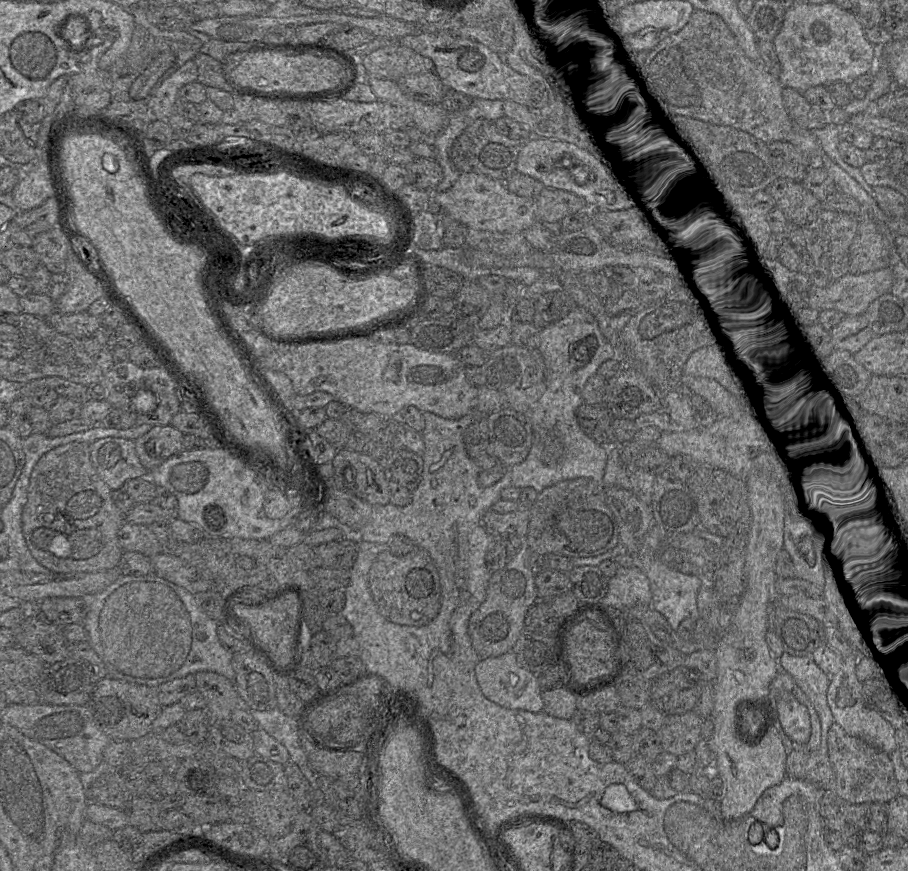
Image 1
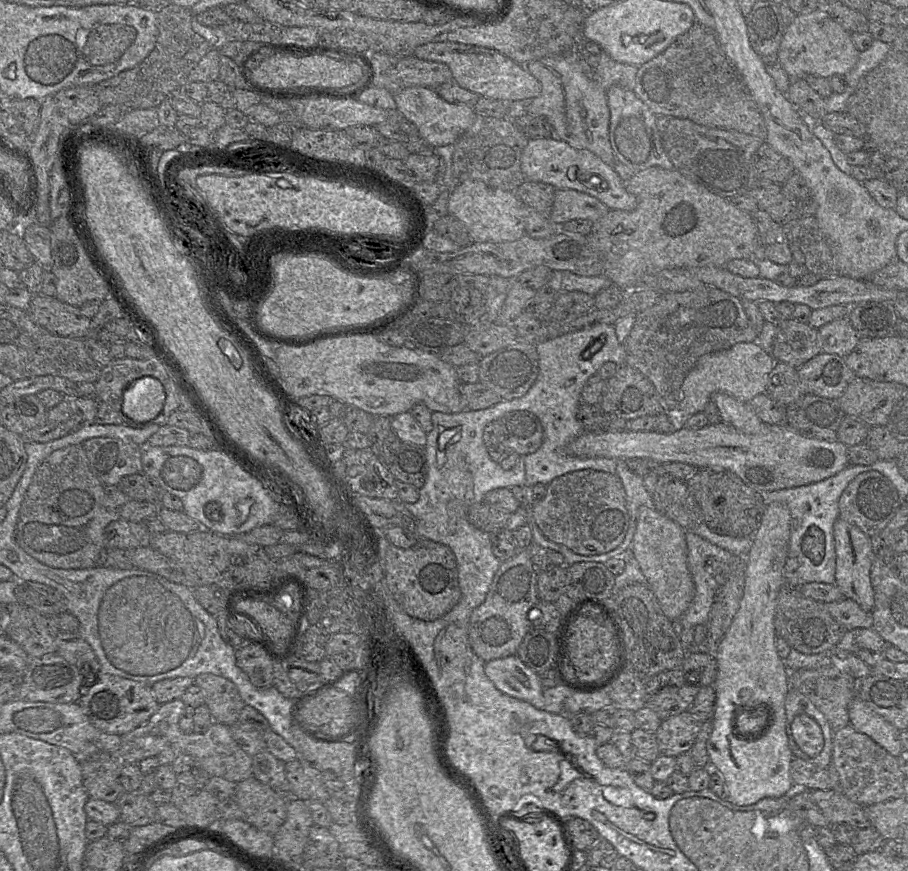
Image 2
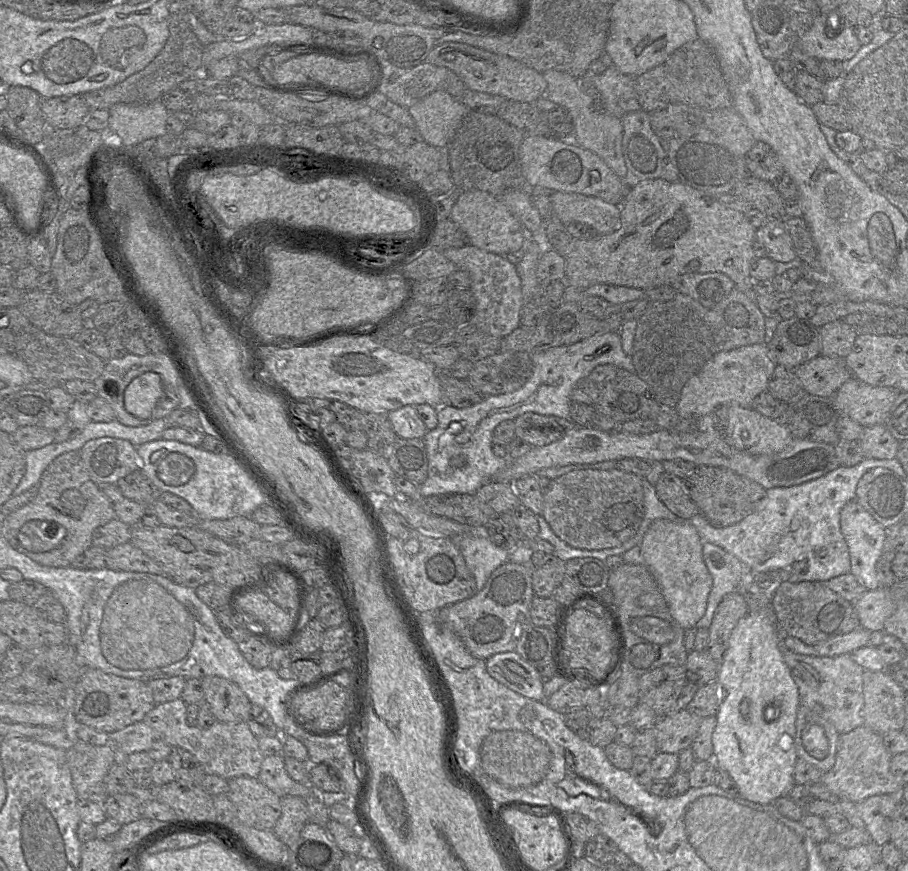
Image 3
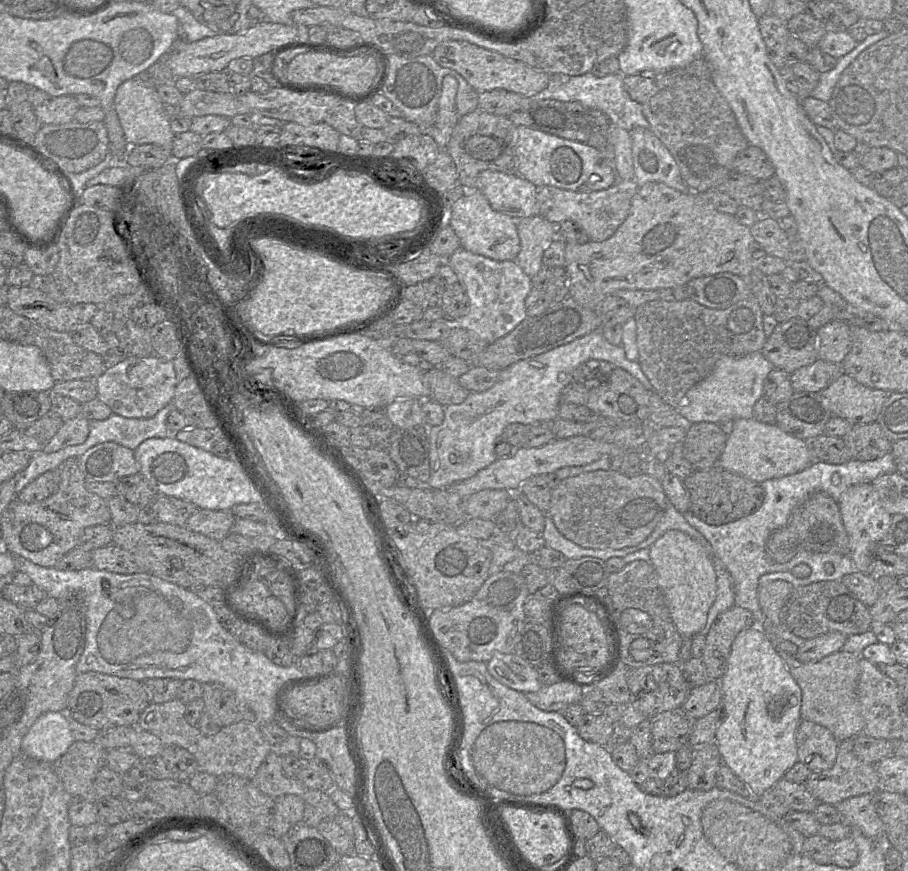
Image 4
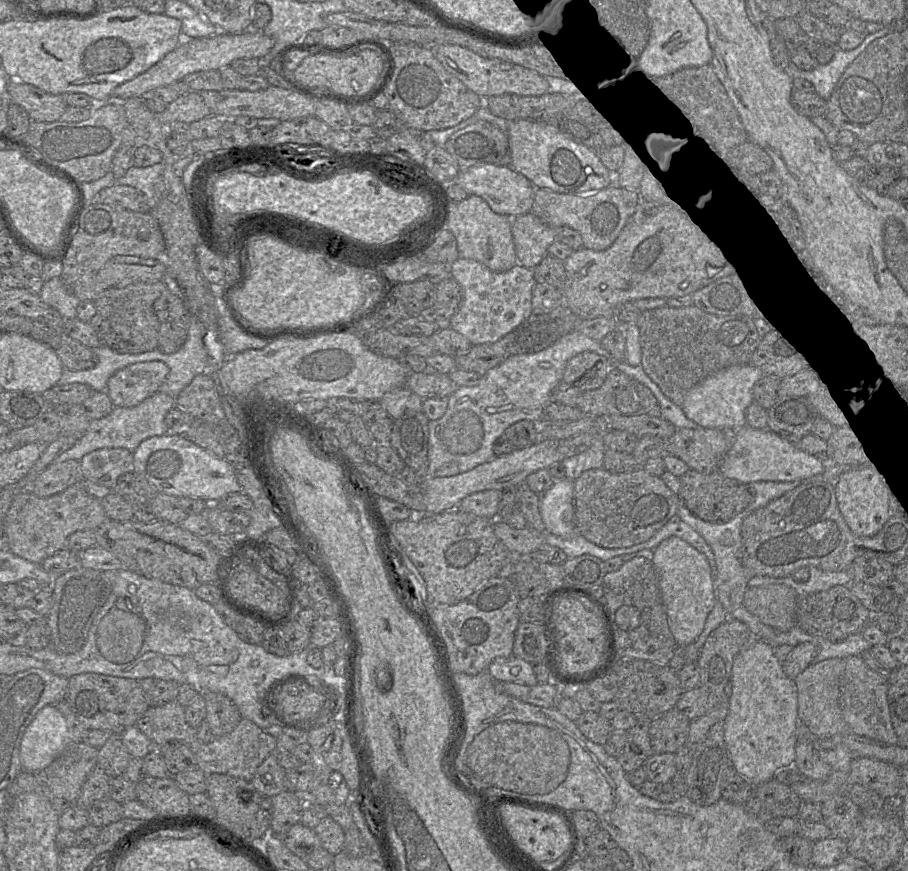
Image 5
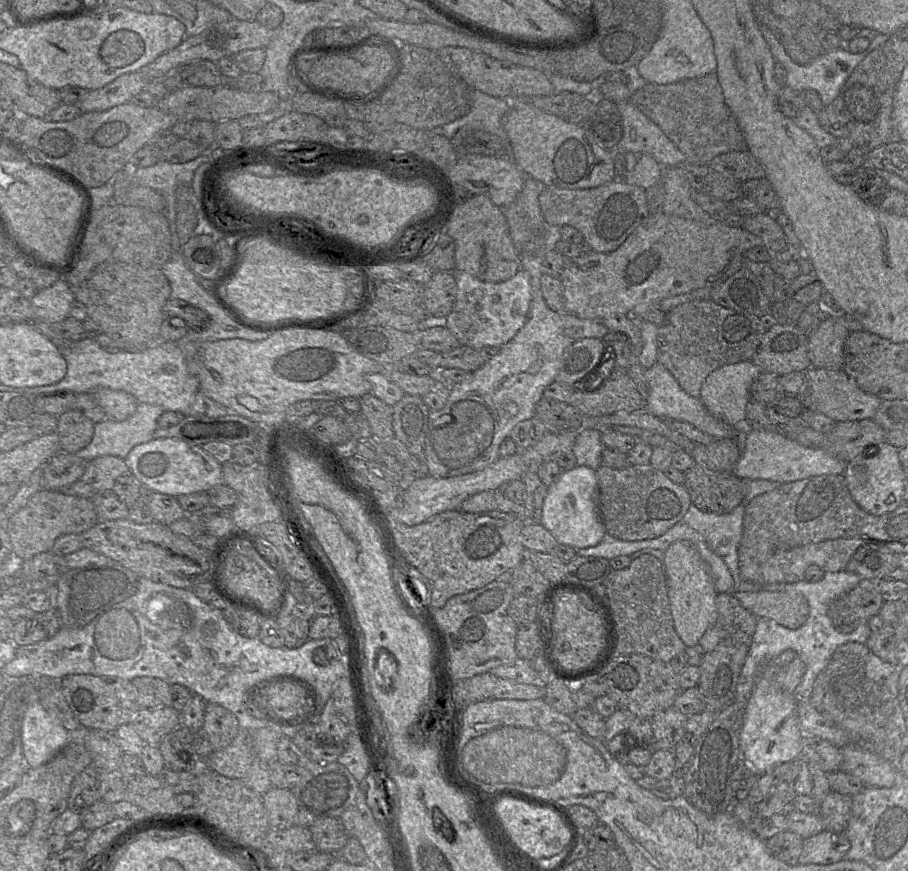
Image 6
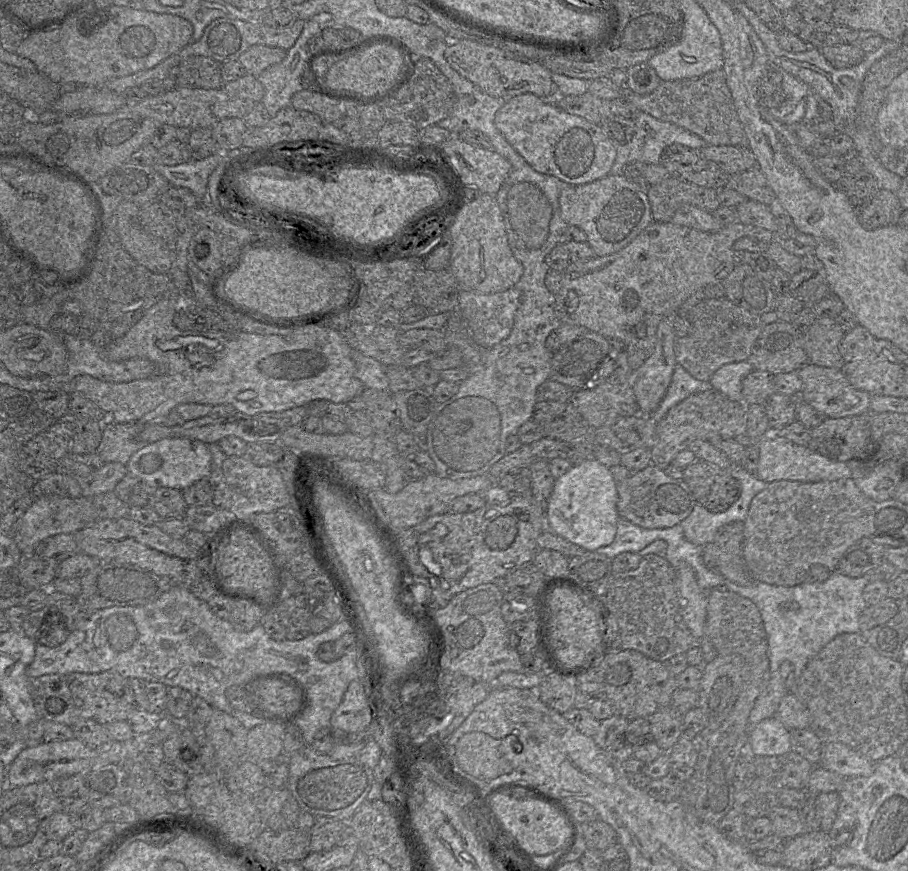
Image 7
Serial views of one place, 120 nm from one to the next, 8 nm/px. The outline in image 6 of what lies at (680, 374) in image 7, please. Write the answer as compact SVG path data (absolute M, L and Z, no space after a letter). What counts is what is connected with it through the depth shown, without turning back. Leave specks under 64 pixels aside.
M656 363L646 369L645 376L648 390L645 411L661 419L669 418L686 422L713 438L730 438L730 433L734 428L712 416L706 410L700 398L688 395L663 365Z

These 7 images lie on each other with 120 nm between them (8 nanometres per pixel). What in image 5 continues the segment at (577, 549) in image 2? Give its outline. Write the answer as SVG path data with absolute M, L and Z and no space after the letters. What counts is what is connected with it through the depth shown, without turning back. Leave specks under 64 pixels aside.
M603 467L590 469L574 480L576 532L603 548L626 548L649 540L677 514L679 503L679 495L661 477L648 473L643 467L623 473L611 473Z

